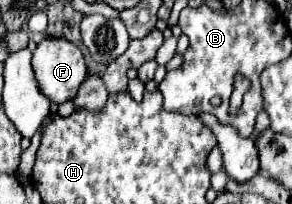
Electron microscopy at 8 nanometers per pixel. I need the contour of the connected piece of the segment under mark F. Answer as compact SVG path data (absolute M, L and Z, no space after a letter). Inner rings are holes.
M46 37L42 43L38 43L36 51L34 51L34 57L32 57L32 67L34 67L34 75L36 75L36 81L40 85L40 91L52 101L52 103L66 103L66 101L72 101L80 89L80 85L86 81L88 77L88 69L86 69L86 63L84 63L84 57L82 57L82 51L64 41L64 39L52 39L52 37Z

